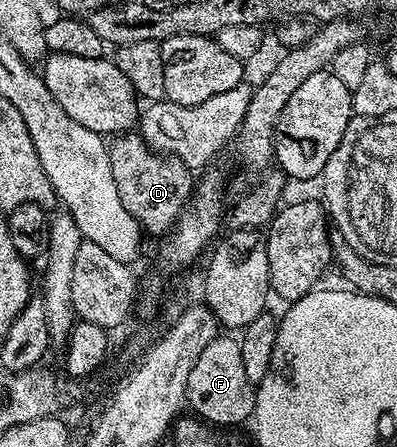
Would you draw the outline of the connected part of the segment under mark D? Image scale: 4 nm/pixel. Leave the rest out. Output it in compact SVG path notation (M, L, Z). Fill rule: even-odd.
M127 131L109 142L110 170L120 191L120 203L128 207L147 234L165 235L174 228L178 216L190 202L196 184L191 170L178 157L163 155L150 148L150 144L137 132Z

